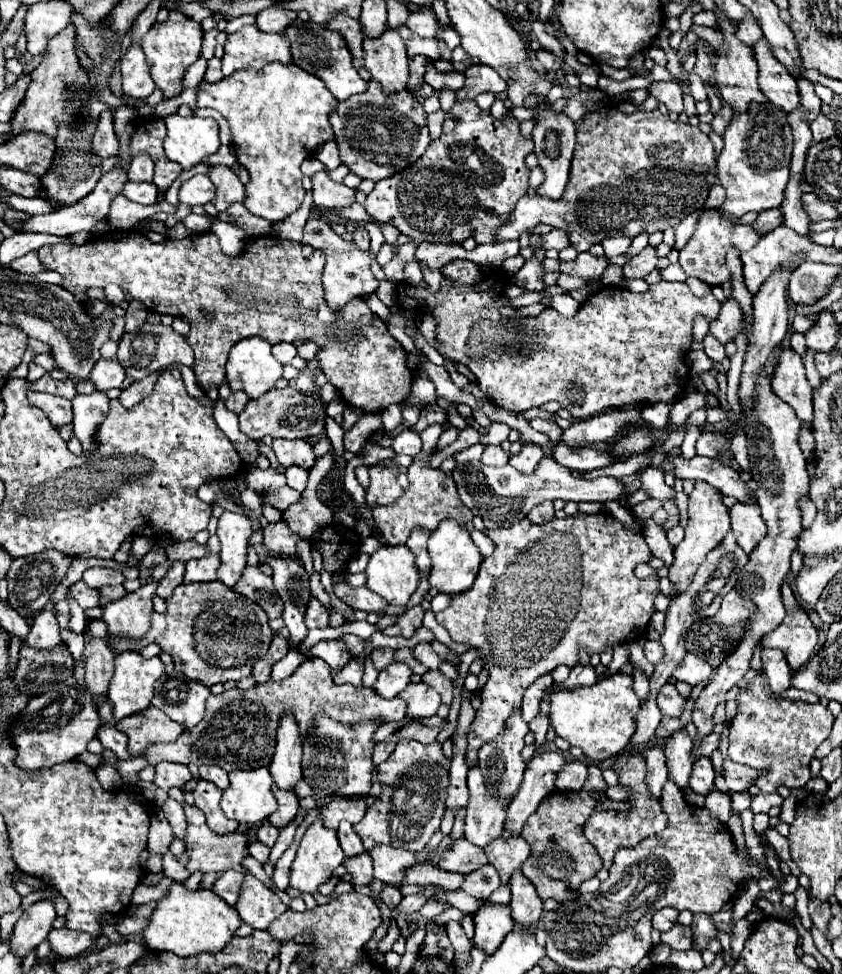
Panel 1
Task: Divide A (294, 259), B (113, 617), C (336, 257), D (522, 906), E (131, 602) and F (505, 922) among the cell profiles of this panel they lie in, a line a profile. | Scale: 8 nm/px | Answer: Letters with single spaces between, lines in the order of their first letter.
A
B E
C
D
F

